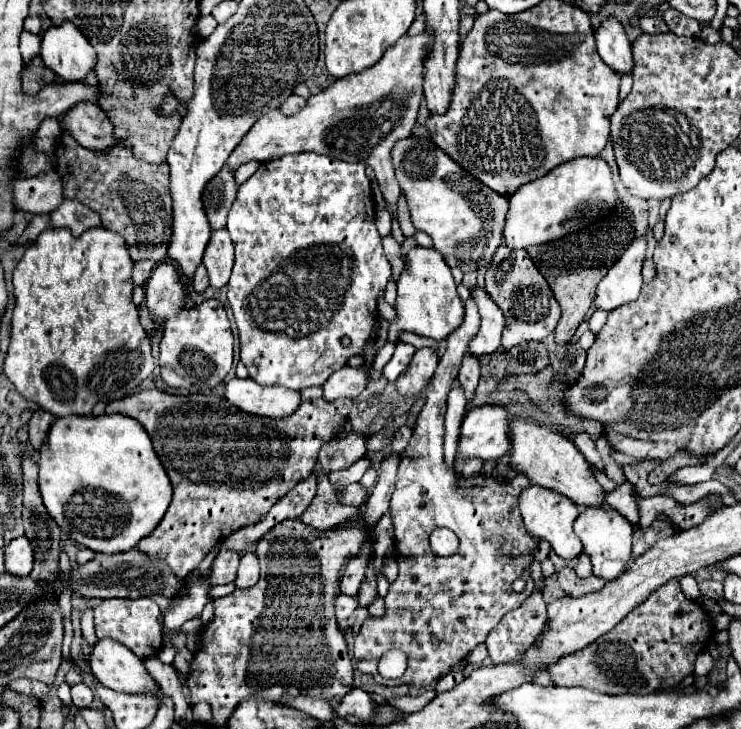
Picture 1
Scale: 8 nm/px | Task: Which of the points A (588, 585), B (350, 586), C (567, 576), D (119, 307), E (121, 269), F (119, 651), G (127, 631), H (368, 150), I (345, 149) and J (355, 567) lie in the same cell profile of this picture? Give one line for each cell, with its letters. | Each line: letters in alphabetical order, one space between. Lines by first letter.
A C
B J
D E
F
G
H I

